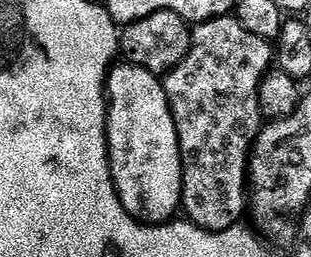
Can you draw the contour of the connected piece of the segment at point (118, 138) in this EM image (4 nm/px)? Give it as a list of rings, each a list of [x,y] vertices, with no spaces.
[[[121,61],[109,72],[107,98],[109,116],[105,136],[119,201],[129,215],[146,225],[168,224],[172,220],[169,218],[181,211],[183,161],[164,82],[147,69]]]

